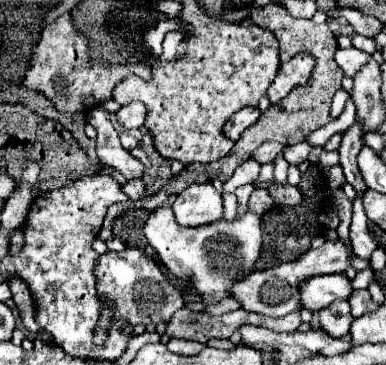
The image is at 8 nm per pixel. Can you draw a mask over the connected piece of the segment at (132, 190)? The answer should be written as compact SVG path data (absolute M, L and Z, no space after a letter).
M136 179L136 181L128 181L122 191L128 195L128 199L136 201L136 199L142 199L144 197L144 191L146 191L146 185L142 179Z

